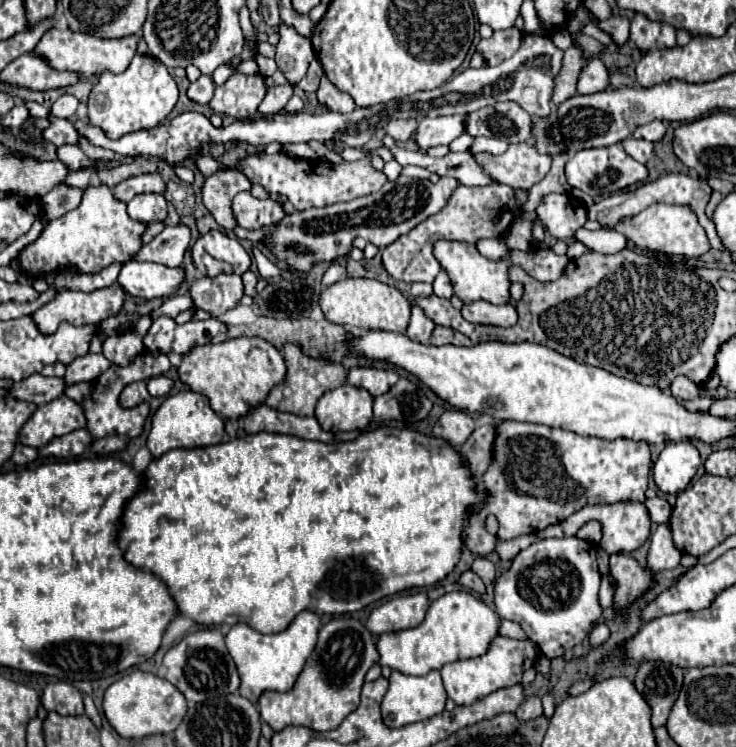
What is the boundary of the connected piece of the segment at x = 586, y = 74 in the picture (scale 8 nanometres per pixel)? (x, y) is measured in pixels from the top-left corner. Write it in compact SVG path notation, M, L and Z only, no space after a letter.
M589 58L585 70L579 76L577 92L579 94L595 94L609 88L609 72L599 58Z

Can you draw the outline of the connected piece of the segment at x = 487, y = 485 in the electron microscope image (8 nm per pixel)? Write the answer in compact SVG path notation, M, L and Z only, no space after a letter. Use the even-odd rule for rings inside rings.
M501 420L495 428L495 440L493 440L493 458L491 458L491 464L487 468L487 472L481 476L481 480L477 482L477 490L483 490L487 492L487 500L483 504L483 508L479 512L471 512L469 508L469 518L463 526L463 534L461 534L461 540L463 540L463 546L467 550L471 550L475 556L487 556L495 550L495 544L501 542L501 540L511 540L511 538L517 538L517 536L523 536L523 534L533 534L533 532L539 532L551 524L559 524L563 522L567 516L571 516L573 512L581 510L583 506L587 504L611 504L611 502L621 502L621 500L631 500L631 502L645 502L645 490L647 490L647 478L649 478L649 470L651 470L651 456L649 456L649 444L639 440L627 440L627 438L617 438L617 440L603 440L603 438L593 438L593 436L579 436L575 432L567 432L563 428L551 428L551 426L539 426L539 424L531 424L531 422L513 422L513 420ZM485 514L495 514L497 520L499 520L499 530L497 534L489 534L485 530Z

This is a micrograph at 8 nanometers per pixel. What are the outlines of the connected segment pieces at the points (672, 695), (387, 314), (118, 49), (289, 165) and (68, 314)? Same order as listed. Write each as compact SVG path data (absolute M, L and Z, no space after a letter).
M641 662L635 674L635 688L651 706L653 728L665 726L671 706L679 696L685 670L665 662Z
M349 276L349 278L335 282L333 286L321 292L319 304L327 320L341 324L341 326L361 328L361 330L405 332L409 318L411 318L409 300L395 286L383 284L379 280L371 280L371 278L351 278Z
M51 28L43 34L43 38L37 42L37 46L33 48L35 56L41 56L53 70L69 70L69 72L77 72L83 78L89 78L93 74L101 74L101 72L123 72L137 48L137 38L135 36L127 36L127 38L117 38L117 40L103 40L103 38L95 38L89 34L79 34L79 32L71 32L71 30L57 30Z
M283 152L247 154L245 160L239 162L237 170L241 170L251 180L251 184L261 184L269 194L285 196L295 206L295 210L307 210L313 206L323 208L335 202L349 202L353 198L377 192L387 182L387 176L381 170L375 170L371 166L369 156L355 160L355 162L335 164L323 158L317 158L317 160L293 158Z
M119 284L107 286L107 288L99 288L93 292L81 292L81 290L61 290L49 304L45 304L43 308L39 308L33 318L35 324L39 326L39 330L43 330L43 334L53 334L59 326L59 322L71 322L75 326L81 326L83 322L103 322L109 316L115 316L125 302L125 290Z

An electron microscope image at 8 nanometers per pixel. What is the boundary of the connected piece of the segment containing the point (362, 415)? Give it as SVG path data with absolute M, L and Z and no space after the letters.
M343 384L321 396L315 418L323 430L365 430L373 422L373 398L363 388Z

